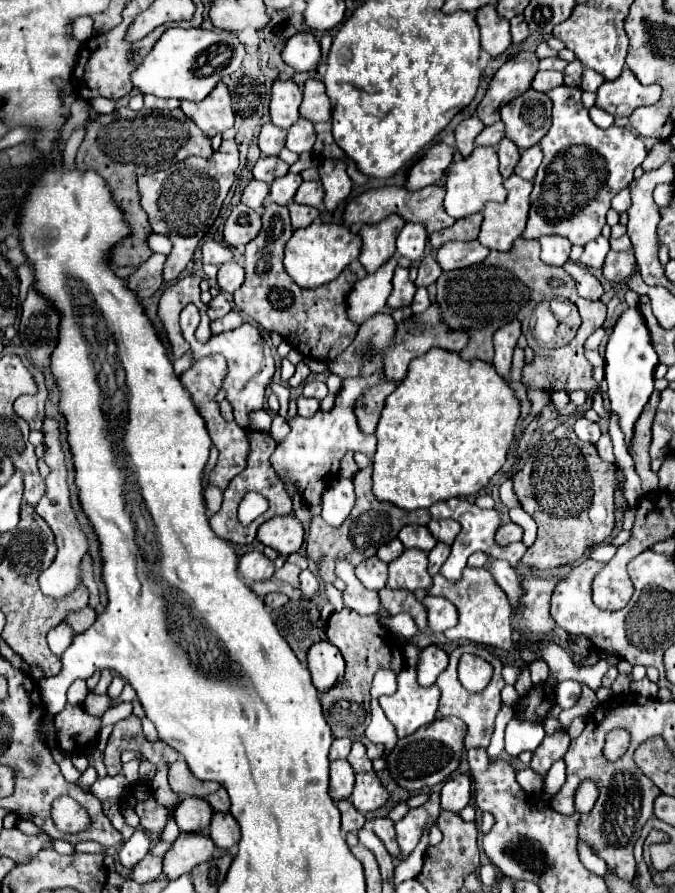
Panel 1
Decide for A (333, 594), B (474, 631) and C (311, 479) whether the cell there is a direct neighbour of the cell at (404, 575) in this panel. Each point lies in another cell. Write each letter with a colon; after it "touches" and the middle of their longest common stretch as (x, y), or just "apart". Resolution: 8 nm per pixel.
A: apart
B: touches (431, 584)
C: apart

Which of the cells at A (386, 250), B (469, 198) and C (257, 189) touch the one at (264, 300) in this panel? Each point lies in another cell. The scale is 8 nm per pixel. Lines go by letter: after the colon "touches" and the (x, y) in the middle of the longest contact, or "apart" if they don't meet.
A: touches (363, 266)
B: apart
C: touches (264, 204)

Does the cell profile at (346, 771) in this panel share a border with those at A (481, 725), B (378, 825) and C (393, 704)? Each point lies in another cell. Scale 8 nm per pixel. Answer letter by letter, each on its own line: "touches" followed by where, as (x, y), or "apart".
A: apart
B: apart
C: apart

